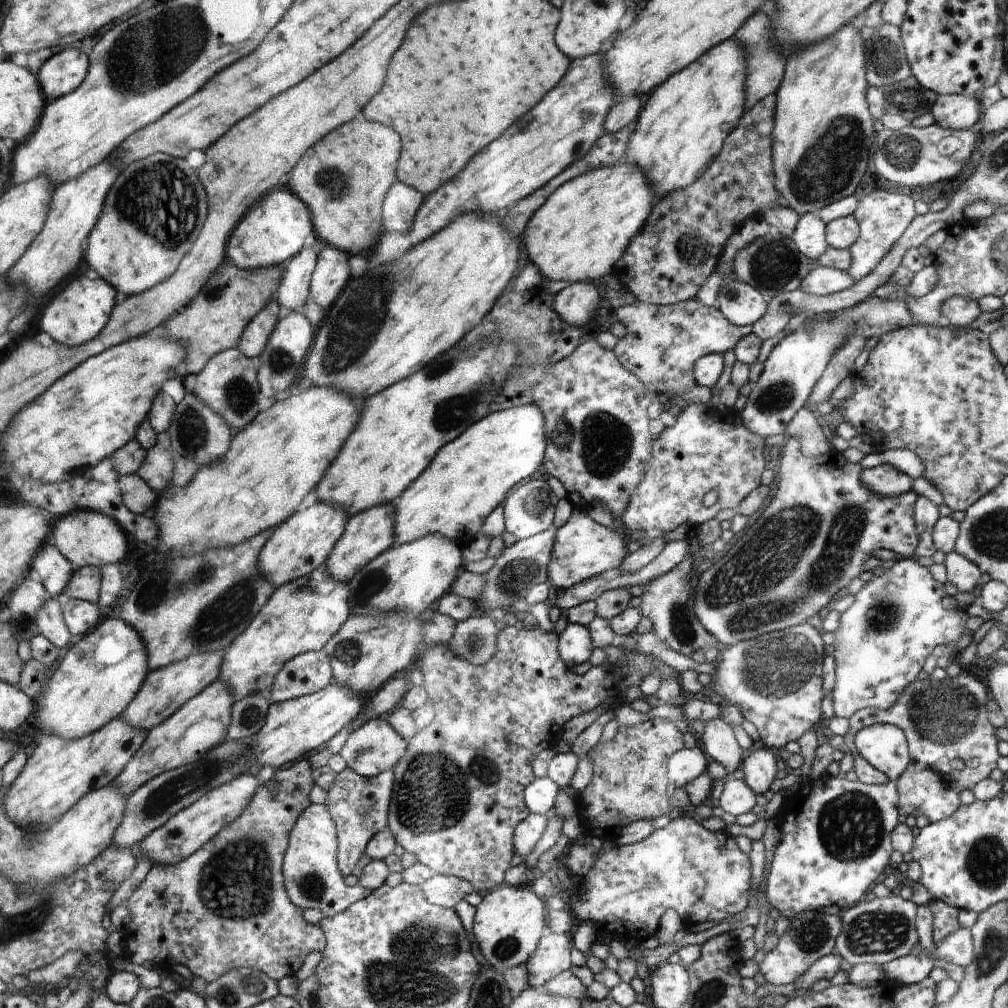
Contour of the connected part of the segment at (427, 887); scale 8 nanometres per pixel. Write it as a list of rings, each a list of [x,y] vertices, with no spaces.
[[[435,874],[421,887],[432,904],[452,909],[458,901],[474,891],[470,882],[450,874]]]

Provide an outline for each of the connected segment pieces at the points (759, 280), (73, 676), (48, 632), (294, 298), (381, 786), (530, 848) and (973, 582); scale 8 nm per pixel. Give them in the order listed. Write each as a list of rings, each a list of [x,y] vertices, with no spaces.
[[[771,229],[766,236],[760,236],[754,242],[748,242],[746,248],[740,248],[732,262],[732,276],[743,283],[748,283],[763,293],[770,300],[782,292],[796,290],[802,280],[813,267],[811,259],[806,258],[794,244],[791,237],[782,236],[777,230]]]
[[[122,618],[110,619],[76,643],[61,661],[38,702],[41,731],[48,736],[80,740],[122,717],[139,696],[151,670],[148,645],[139,630]]]
[[[50,598],[40,610],[39,623],[43,635],[50,638],[58,648],[66,648],[72,642],[73,632],[63,611],[63,600]]]
[[[304,246],[288,262],[279,290],[274,295],[276,302],[284,306],[286,310],[284,314],[300,311],[307,304],[307,299],[310,297],[308,286],[311,286],[310,276],[312,276],[314,264],[316,264],[316,254],[308,246]]]
[[[346,767],[327,790],[325,805],[331,811],[337,836],[337,865],[342,876],[350,876],[362,856],[366,845],[377,832],[388,826],[388,813],[395,774],[393,769],[368,778],[352,772]]]
[[[529,812],[514,829],[514,848],[522,858],[530,857],[546,832],[549,816]]]
[[[956,551],[946,555],[943,565],[946,567],[947,581],[958,588],[958,593],[972,594],[977,586],[981,586],[981,570]]]

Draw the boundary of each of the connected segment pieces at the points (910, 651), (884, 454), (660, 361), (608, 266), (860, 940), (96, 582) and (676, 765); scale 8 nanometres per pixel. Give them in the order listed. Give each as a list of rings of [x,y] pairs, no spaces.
[[[916,558],[896,560],[892,568],[885,570],[880,576],[874,576],[870,582],[862,586],[862,590],[854,595],[854,602],[840,614],[840,625],[834,633],[835,646],[832,656],[836,662],[835,685],[832,691],[833,707],[837,717],[849,719],[863,708],[880,708],[888,710],[902,696],[911,682],[914,682],[932,654],[932,650],[940,644],[960,650],[958,640],[964,632],[964,609],[960,605],[952,608],[942,606],[942,598],[946,596],[944,584],[934,580],[930,570],[918,564]]]
[[[895,448],[886,451],[876,451],[866,455],[860,460],[863,469],[876,467],[881,464],[895,466],[898,470],[906,473],[910,478],[919,478],[924,475],[924,464],[914,452],[908,448]]]
[[[696,298],[660,306],[640,301],[619,306],[614,311],[627,330],[626,336],[619,338],[613,348],[619,361],[644,383],[650,396],[667,405],[681,403],[682,395],[696,387],[695,362],[700,357],[734,349],[754,329],[753,325],[732,323],[716,305],[704,306]]]
[[[626,153],[614,166],[603,166],[565,182],[533,213],[520,240],[526,250],[526,260],[535,264],[544,280],[586,282],[612,274],[614,266],[626,252],[631,241],[646,224],[654,203],[654,192],[646,178],[631,162]]]
[[[895,892],[843,910],[840,913],[843,918],[843,932],[836,941],[837,954],[852,966],[860,963],[880,965],[910,954],[919,942],[915,926],[916,907],[912,901],[902,899]]]
[[[98,566],[76,569],[66,597],[100,605],[100,600],[103,597],[103,570]]]
[[[682,748],[668,760],[669,780],[676,786],[684,786],[707,772],[708,761],[700,748]]]

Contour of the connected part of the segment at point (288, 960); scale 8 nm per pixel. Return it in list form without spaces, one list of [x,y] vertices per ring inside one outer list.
[[[298,759],[294,762],[290,768],[284,768],[284,770],[276,769],[272,782],[277,785],[277,788],[268,788],[268,785],[263,784],[256,790],[255,796],[252,797],[250,804],[244,809],[242,816],[236,818],[231,825],[226,826],[222,832],[216,838],[212,838],[210,842],[203,849],[195,852],[186,861],[180,862],[180,864],[153,864],[152,870],[146,878],[146,882],[134,892],[132,898],[129,900],[129,907],[132,915],[131,924],[122,930],[123,942],[124,942],[124,955],[128,960],[136,964],[153,965],[158,964],[170,964],[172,967],[176,965],[184,965],[191,969],[191,972],[196,977],[202,977],[208,983],[220,980],[225,974],[228,974],[231,970],[238,969],[240,967],[250,967],[252,969],[262,971],[268,975],[273,981],[279,981],[284,976],[294,975],[302,968],[304,959],[310,952],[323,952],[327,946],[327,938],[324,934],[322,927],[318,924],[312,924],[303,917],[303,910],[294,906],[284,886],[284,876],[282,872],[284,853],[289,845],[290,831],[294,828],[296,820],[308,804],[308,794],[312,790],[312,774],[310,772],[310,762],[304,759]]]

